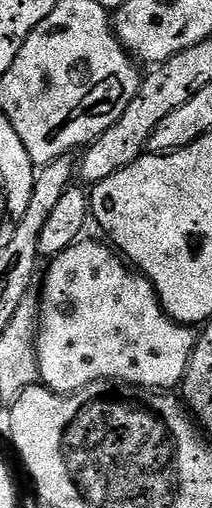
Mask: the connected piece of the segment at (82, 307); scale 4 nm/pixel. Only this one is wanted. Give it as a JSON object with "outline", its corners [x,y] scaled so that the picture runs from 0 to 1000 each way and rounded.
{"outline":[[[377,470],[288,502],[236,508],[184,585],[184,656],[165,661],[184,750],[259,774],[358,774],[462,750],[627,758],[698,770],[858,760],[920,687],[925,650],[821,632],[769,610],[712,555],[642,533],[519,480]]]}

